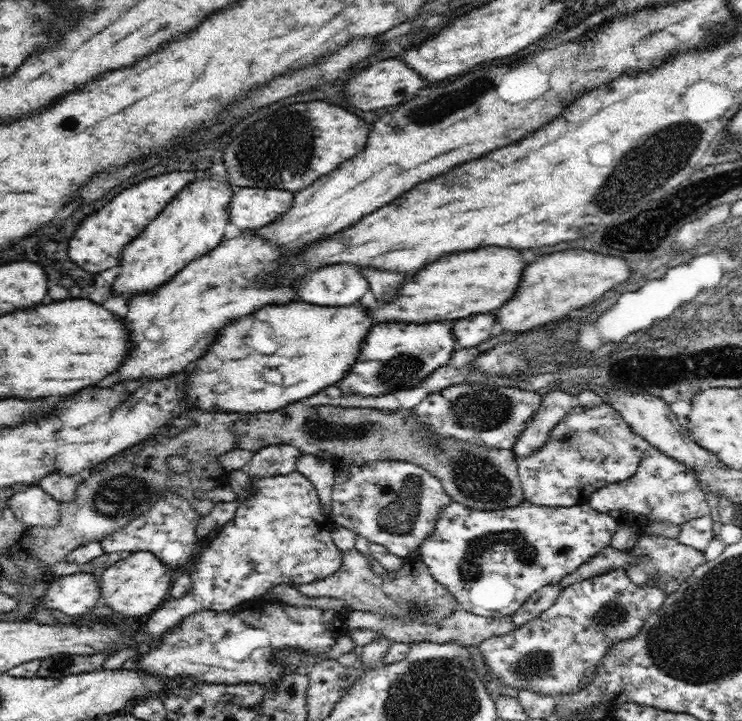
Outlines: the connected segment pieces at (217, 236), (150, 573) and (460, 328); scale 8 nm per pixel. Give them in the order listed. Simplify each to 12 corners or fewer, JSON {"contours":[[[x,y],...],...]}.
{"contours":[[[190,182],[122,252],[132,298],[214,250],[232,188]],[[138,551],[106,567],[100,600],[126,616],[167,599],[172,569]],[[492,314],[454,320],[460,346],[470,348],[492,336]]]}

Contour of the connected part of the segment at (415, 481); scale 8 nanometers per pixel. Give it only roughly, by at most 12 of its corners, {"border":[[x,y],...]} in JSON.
{"border":[[405,461],[335,464],[332,518],[396,556],[450,495]]}

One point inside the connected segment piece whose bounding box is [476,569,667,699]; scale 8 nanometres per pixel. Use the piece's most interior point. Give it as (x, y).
(558, 652)

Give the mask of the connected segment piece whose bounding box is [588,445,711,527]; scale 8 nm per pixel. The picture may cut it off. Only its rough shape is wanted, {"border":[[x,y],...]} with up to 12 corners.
{"border":[[650,445],[588,504],[618,524],[711,515],[697,474]]}

